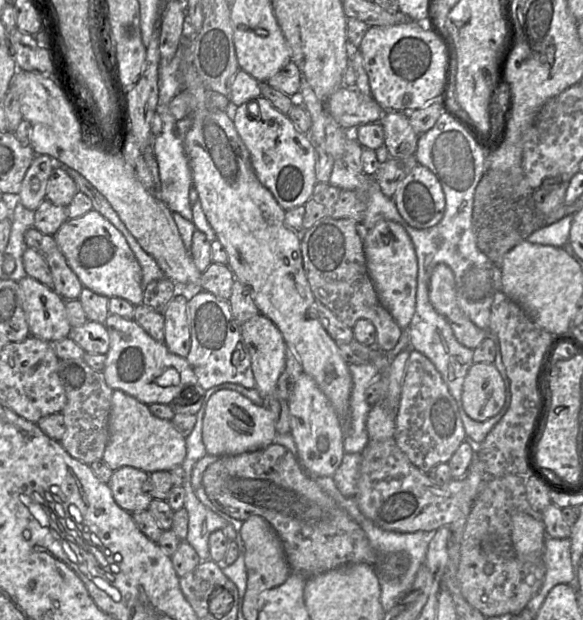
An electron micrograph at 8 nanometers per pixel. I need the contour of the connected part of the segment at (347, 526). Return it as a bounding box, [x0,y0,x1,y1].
[202,446,409,580]

